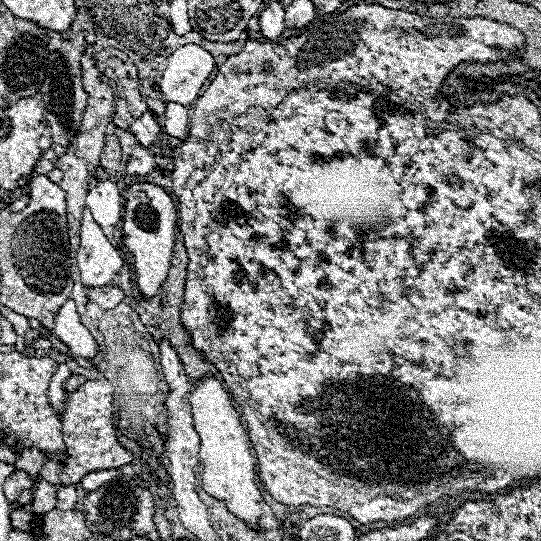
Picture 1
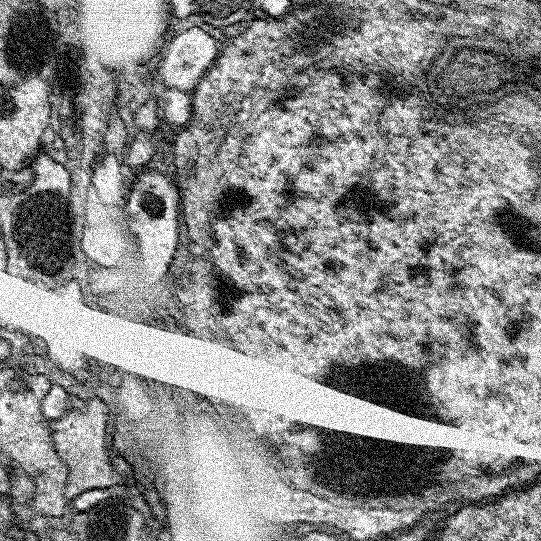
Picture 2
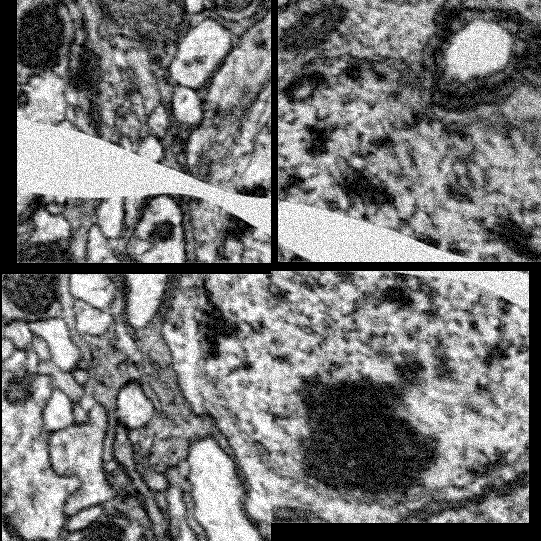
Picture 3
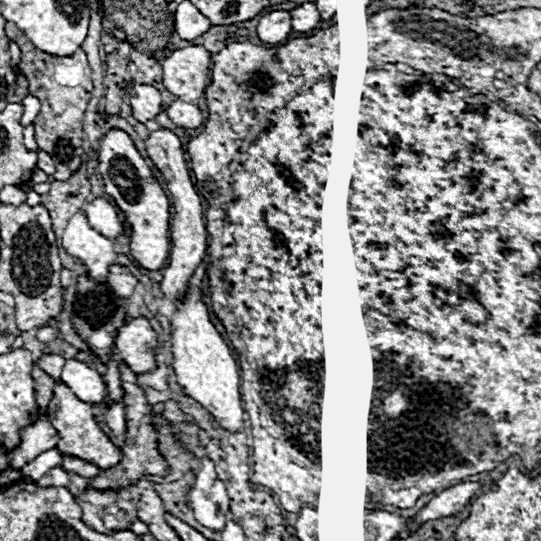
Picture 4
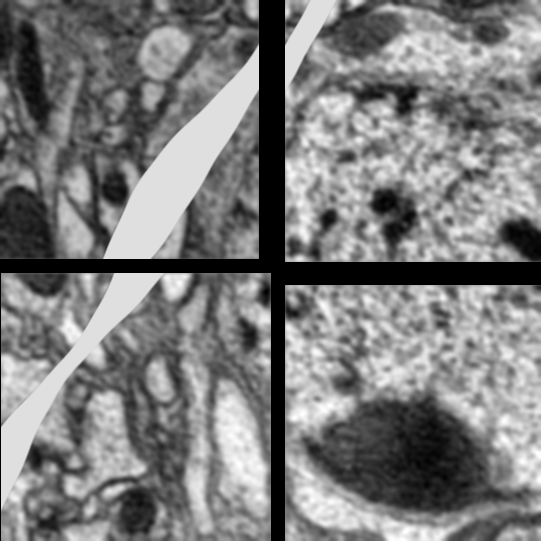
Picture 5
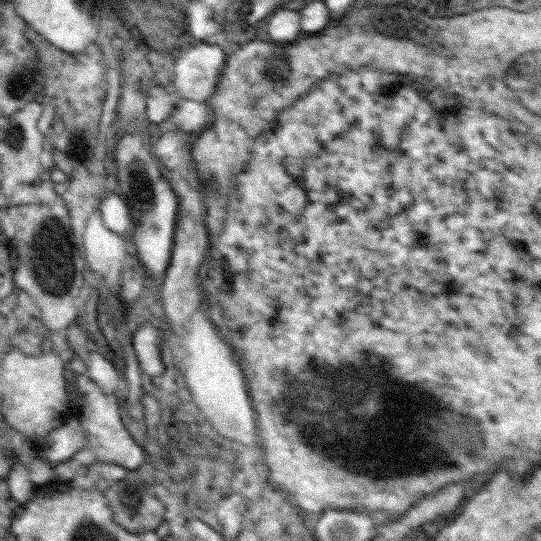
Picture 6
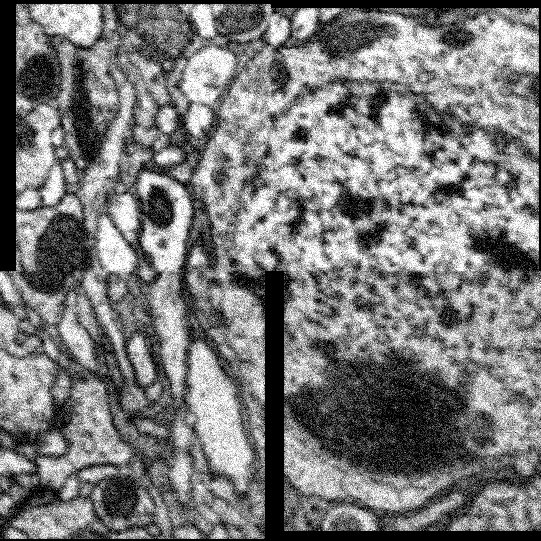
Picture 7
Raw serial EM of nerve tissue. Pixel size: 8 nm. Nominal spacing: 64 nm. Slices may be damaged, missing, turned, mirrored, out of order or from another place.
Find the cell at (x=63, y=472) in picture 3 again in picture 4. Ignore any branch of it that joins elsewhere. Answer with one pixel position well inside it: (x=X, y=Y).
(x=80, y=437)

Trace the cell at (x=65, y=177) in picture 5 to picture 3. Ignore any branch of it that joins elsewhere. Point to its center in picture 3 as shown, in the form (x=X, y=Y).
(x=111, y=209)

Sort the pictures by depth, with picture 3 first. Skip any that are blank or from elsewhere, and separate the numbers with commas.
3, 2, 1, 5, 7, 6, 4

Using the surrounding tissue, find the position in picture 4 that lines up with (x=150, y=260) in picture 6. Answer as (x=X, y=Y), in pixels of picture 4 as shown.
(x=142, y=260)

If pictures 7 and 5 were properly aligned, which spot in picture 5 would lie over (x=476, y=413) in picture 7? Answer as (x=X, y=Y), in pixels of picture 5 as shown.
(x=498, y=451)

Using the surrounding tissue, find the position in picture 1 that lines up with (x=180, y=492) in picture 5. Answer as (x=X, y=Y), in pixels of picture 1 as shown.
(x=168, y=483)

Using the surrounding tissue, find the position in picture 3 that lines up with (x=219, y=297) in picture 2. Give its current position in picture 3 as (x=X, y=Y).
(x=209, y=337)

